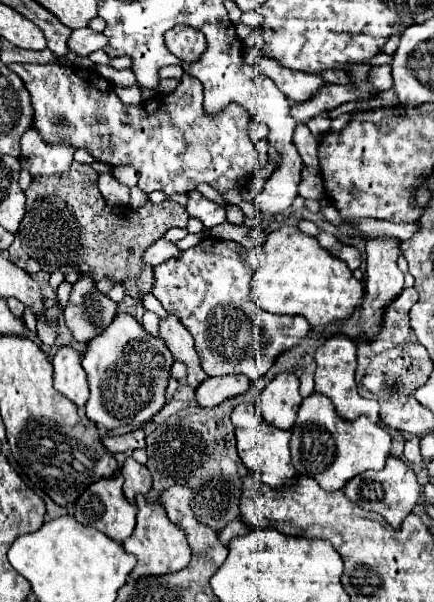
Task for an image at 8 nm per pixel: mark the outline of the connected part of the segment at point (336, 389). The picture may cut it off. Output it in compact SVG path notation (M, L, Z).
M332 337L328 339L318 351L316 351L316 373L314 373L314 381L316 381L316 393L326 395L334 407L336 413L346 419L346 421L354 421L360 415L366 415L372 423L378 423L378 401L370 401L370 399L362 399L358 395L356 389L356 381L354 381L354 371L356 371L356 345L354 341L350 341L348 337Z

